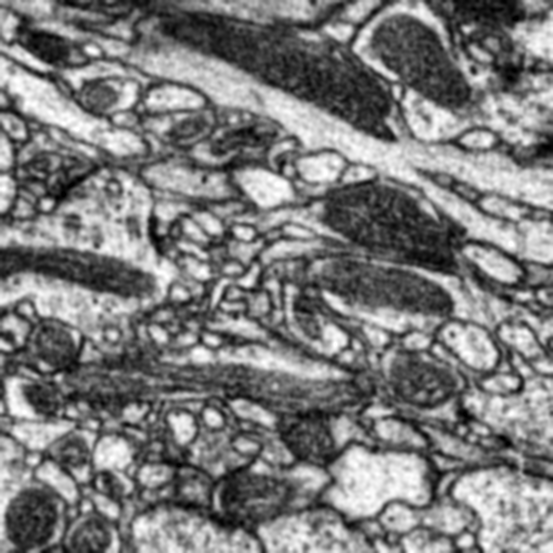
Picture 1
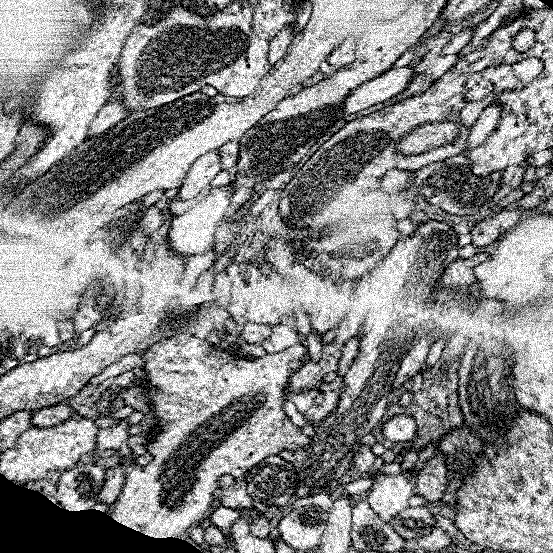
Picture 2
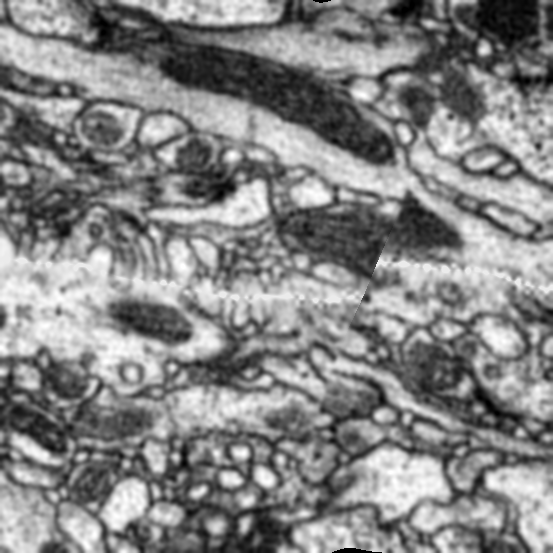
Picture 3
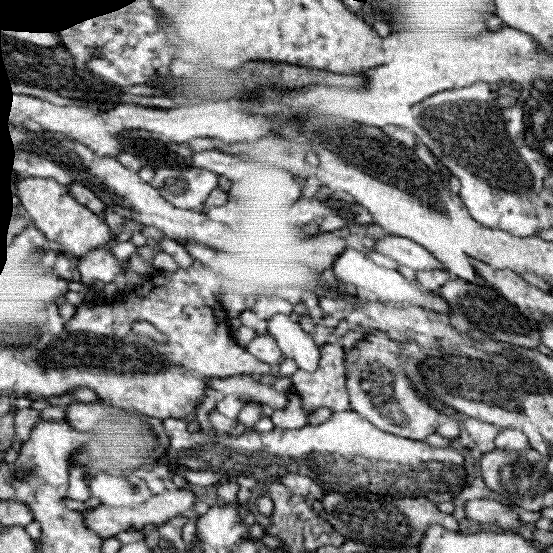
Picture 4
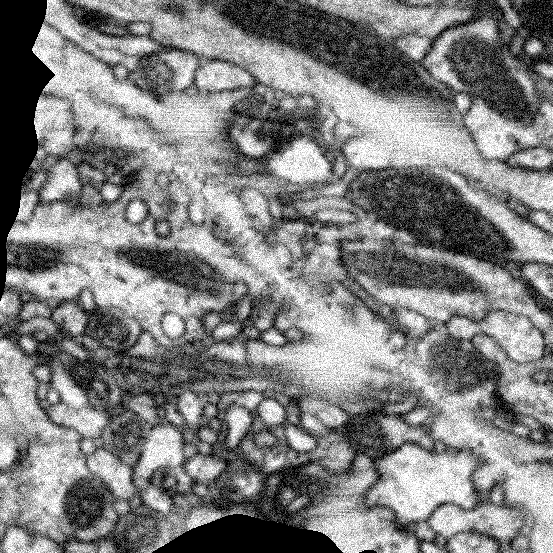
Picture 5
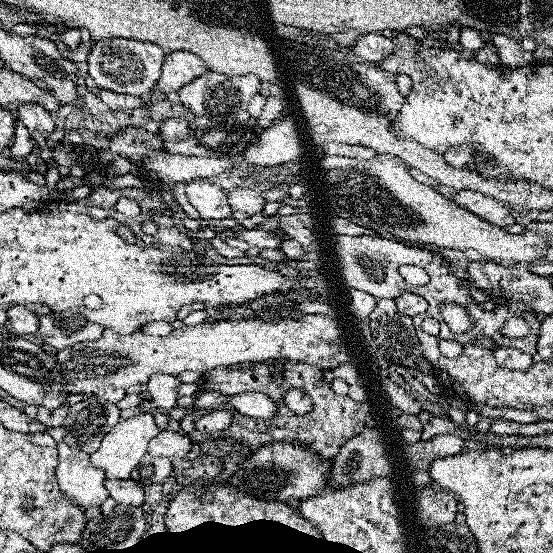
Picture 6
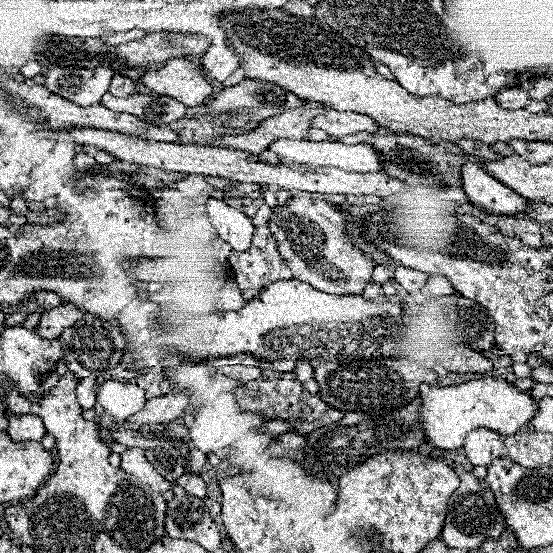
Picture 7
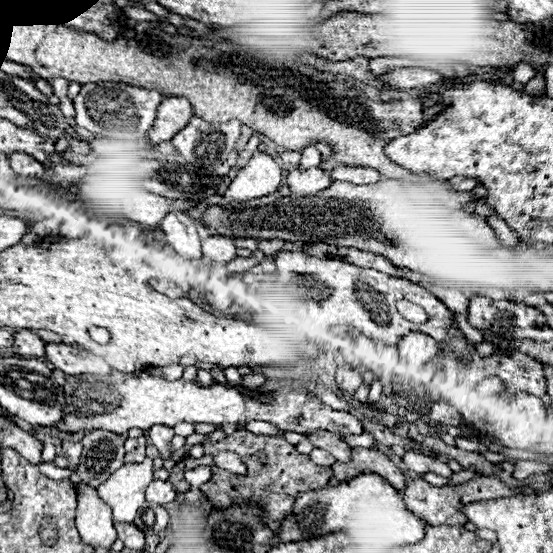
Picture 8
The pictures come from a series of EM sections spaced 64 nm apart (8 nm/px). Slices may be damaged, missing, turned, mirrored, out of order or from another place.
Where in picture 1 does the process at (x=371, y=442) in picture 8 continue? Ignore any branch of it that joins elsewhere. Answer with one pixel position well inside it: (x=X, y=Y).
(x=374, y=412)

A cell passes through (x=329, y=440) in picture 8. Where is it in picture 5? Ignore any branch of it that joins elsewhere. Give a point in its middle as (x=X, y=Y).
(x=331, y=417)

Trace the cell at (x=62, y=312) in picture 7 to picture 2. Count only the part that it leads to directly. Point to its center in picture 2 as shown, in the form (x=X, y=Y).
(x=237, y=496)

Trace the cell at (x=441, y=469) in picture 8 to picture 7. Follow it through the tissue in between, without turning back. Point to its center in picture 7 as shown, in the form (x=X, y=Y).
(x=457, y=359)

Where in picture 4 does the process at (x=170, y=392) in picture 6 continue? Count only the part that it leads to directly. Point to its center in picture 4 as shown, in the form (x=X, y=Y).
(x=229, y=493)

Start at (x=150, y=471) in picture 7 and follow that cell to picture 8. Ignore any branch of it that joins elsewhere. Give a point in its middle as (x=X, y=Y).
(x=94, y=521)

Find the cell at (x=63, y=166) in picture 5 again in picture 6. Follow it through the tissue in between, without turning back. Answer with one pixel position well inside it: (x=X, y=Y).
(x=9, y=191)

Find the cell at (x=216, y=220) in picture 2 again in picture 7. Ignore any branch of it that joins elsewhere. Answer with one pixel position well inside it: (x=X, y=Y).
(x=363, y=158)

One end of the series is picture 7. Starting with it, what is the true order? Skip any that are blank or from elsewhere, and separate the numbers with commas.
7, 4, 2, 1, 5, 3, 6, 8

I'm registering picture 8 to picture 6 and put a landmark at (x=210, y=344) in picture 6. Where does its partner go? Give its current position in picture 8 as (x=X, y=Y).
(x=201, y=399)

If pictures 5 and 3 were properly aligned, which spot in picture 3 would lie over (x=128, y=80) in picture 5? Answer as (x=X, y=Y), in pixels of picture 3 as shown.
(x=69, y=141)

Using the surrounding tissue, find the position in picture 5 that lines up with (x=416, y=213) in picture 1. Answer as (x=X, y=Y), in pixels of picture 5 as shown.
(x=466, y=202)

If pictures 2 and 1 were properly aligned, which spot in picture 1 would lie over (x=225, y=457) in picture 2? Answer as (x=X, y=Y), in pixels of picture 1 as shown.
(x=48, y=292)

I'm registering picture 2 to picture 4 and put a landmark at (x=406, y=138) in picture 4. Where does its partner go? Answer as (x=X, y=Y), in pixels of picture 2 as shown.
(x=109, y=122)

